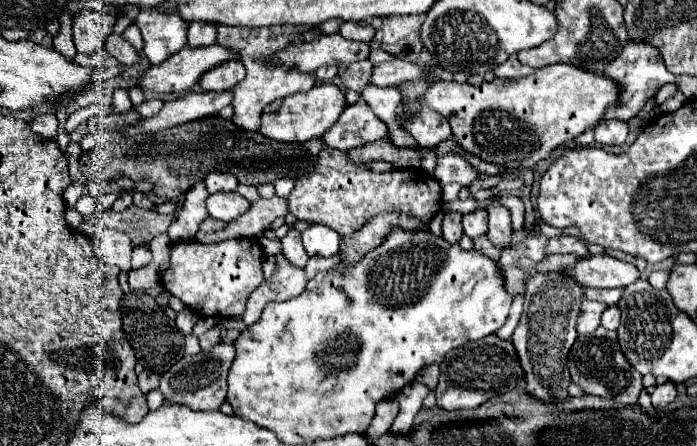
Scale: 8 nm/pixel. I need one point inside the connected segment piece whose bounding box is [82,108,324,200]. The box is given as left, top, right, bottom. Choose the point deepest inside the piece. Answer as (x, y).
(173, 160)

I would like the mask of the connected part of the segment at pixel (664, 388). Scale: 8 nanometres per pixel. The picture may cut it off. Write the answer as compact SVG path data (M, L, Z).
M666 382L662 386L656 386L654 392L652 392L652 406L654 410L664 410L674 398L676 398L676 384L674 382Z

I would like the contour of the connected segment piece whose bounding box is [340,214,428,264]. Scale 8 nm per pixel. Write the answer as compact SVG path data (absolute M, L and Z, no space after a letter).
M384 214L372 218L360 232L354 232L348 238L342 238L340 250L342 250L342 262L344 264L354 264L360 256L376 248L384 236L390 232L390 228L402 226L408 230L418 230L418 228L428 228L428 224L420 224L418 220L412 220L410 216L404 214Z

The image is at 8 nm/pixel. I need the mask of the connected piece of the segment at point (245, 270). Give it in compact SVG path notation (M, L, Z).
M236 238L216 244L176 242L170 252L170 266L162 276L162 286L200 316L240 316L248 296L264 282L262 254L256 238Z

